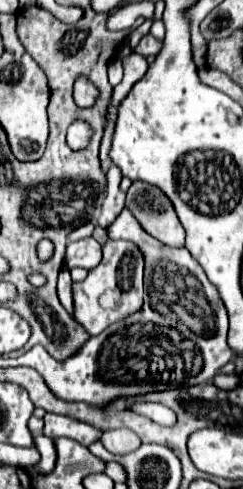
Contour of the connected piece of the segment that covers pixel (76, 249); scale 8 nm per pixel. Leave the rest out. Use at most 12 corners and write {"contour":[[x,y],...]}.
{"contour":[[95,238],[67,246],[67,268],[95,268],[103,246]]}

